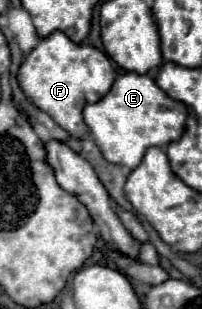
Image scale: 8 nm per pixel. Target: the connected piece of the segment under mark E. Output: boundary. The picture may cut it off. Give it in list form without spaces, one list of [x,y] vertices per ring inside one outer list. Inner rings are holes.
[[[138,73],[116,77],[112,89],[100,101],[86,105],[82,115],[102,155],[110,163],[118,163],[128,169],[134,169],[142,161],[148,147],[166,147],[168,143],[178,141],[186,123],[186,107],[172,101],[150,75]]]

